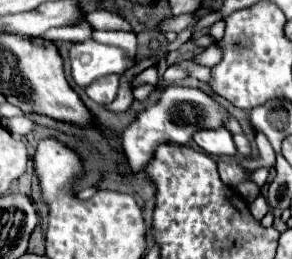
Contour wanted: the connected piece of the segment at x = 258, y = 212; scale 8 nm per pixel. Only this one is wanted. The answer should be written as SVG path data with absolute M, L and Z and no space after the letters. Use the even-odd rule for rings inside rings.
M259 195L255 201L250 204L249 209L253 217L258 221L260 221L269 212L266 199L262 195Z

